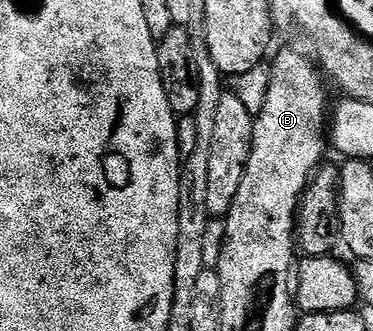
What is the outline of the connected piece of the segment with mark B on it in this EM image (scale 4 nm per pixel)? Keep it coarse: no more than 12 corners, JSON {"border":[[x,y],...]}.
{"border":[[272,57],[215,270],[221,300],[292,271],[327,144],[325,84]]}

